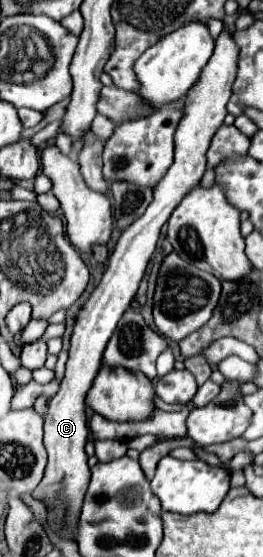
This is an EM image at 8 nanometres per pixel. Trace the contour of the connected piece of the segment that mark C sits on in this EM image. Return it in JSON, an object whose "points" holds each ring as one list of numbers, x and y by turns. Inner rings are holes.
{"points":[[223,31,215,41,213,57,205,65,199,83,189,91,185,99,185,115,175,133,175,161,167,169,165,177,155,185,153,201,147,207,147,211,121,233,117,247,107,261,109,265,103,273,101,283,95,287,91,297,83,305,77,317,77,323,73,327,67,371,61,381,61,389,49,401,49,413,45,415,45,447,49,453,49,463,47,463,43,481,39,483,37,491,33,491,33,499,43,501,47,507,55,507,55,505,63,507,65,511,63,521,57,523,51,517,47,517,47,525,63,539,75,539,83,495,87,491,89,477,91,477,91,471,87,465,87,453,85,453,85,443,89,435,87,405,85,405,87,391,91,389,93,379,99,373,105,345,113,335,117,321,129,309,129,303,133,301,133,295,139,289,147,263,155,253,161,227,167,223,169,215,181,203,181,199,193,189,193,185,197,185,197,181,201,181,205,173,205,149,209,149,209,141,213,139,213,133,223,125,223,119,227,115,225,105,231,97,231,85,235,81,237,49,239,47,235,45,233,37,229,37,227,31],[59,493,63,493,65,499,59,499,57,497]]}

